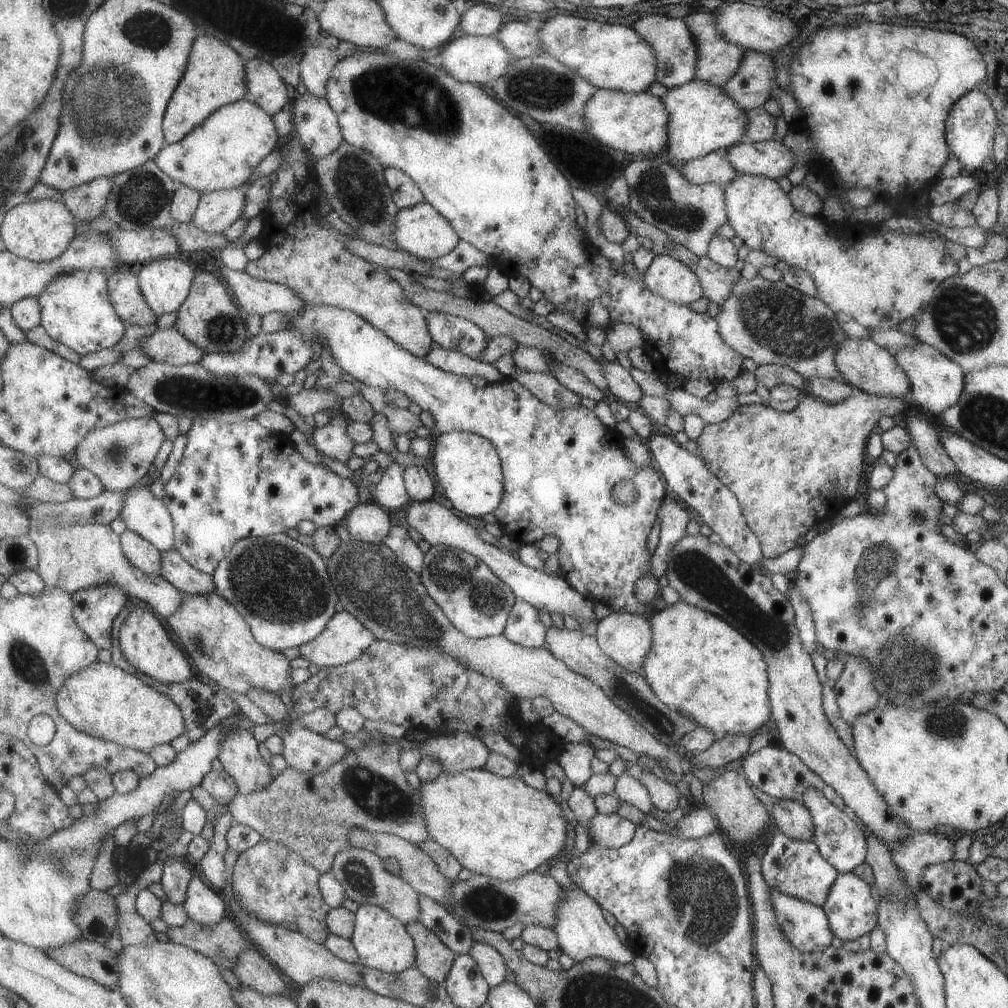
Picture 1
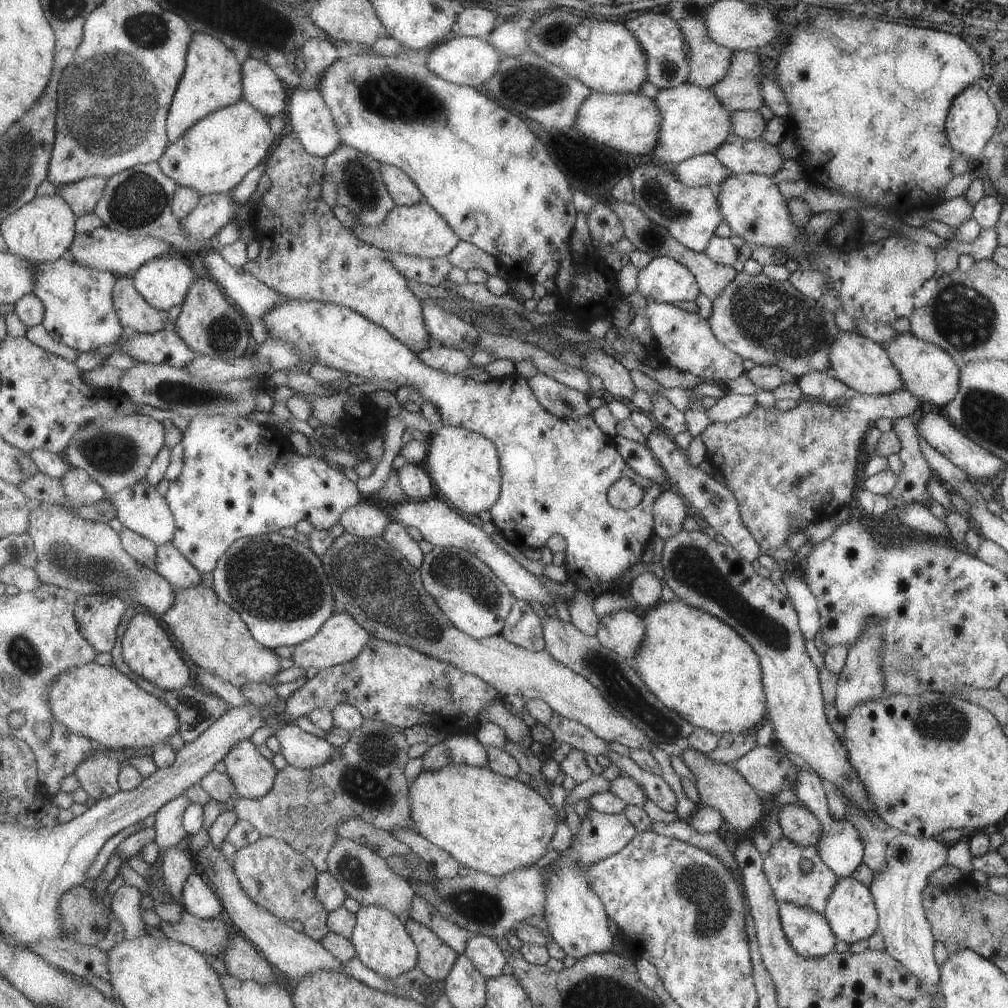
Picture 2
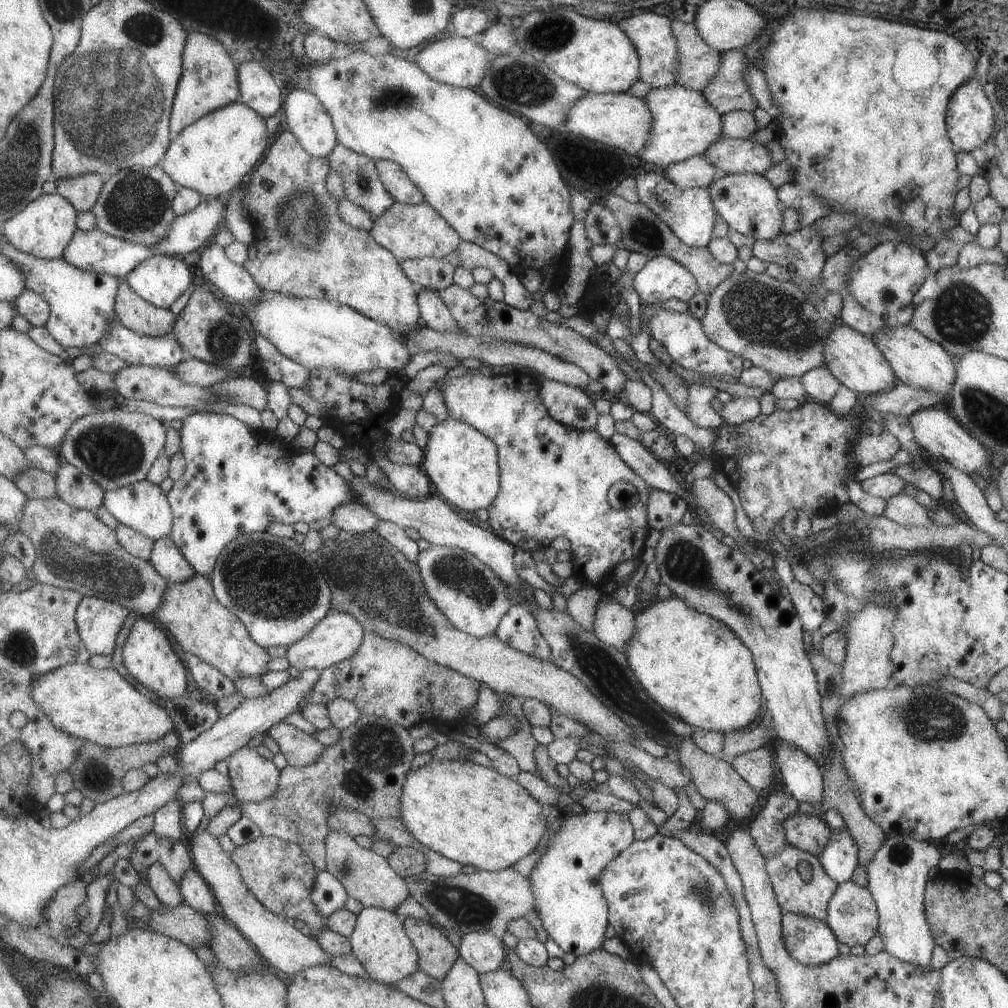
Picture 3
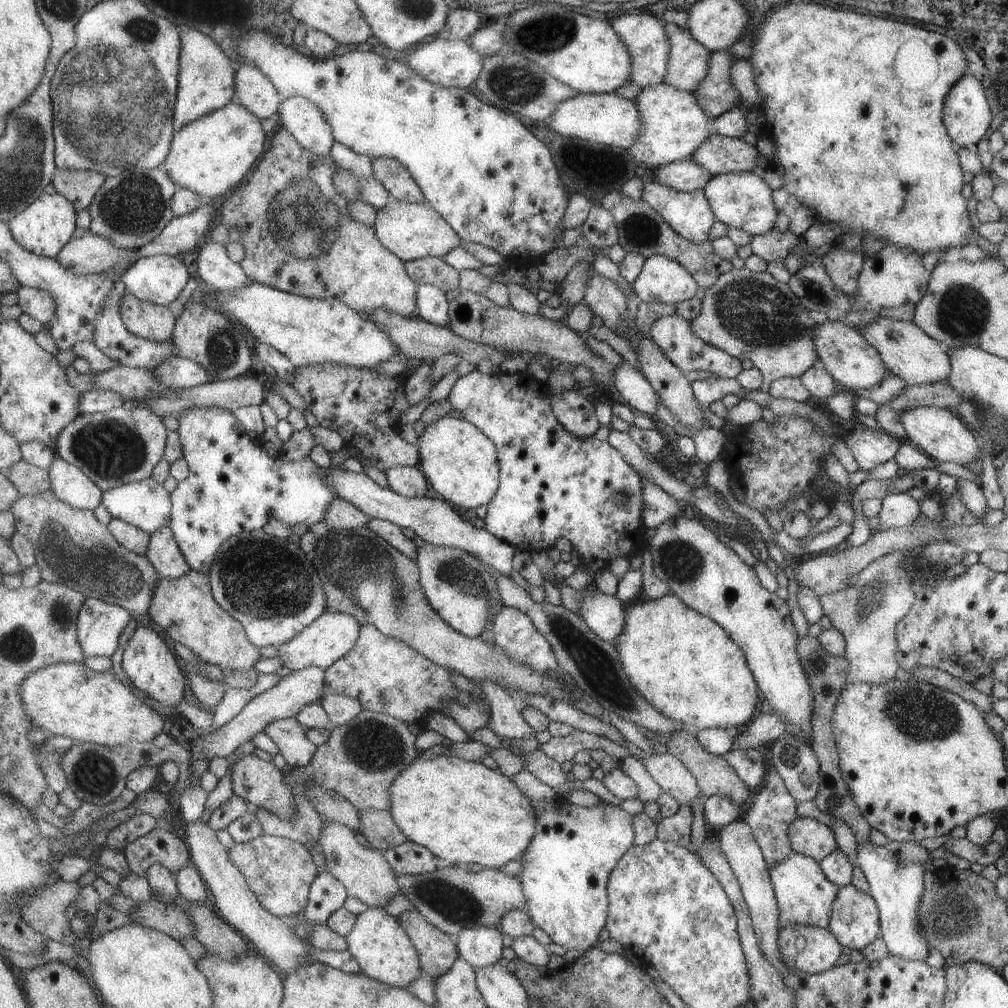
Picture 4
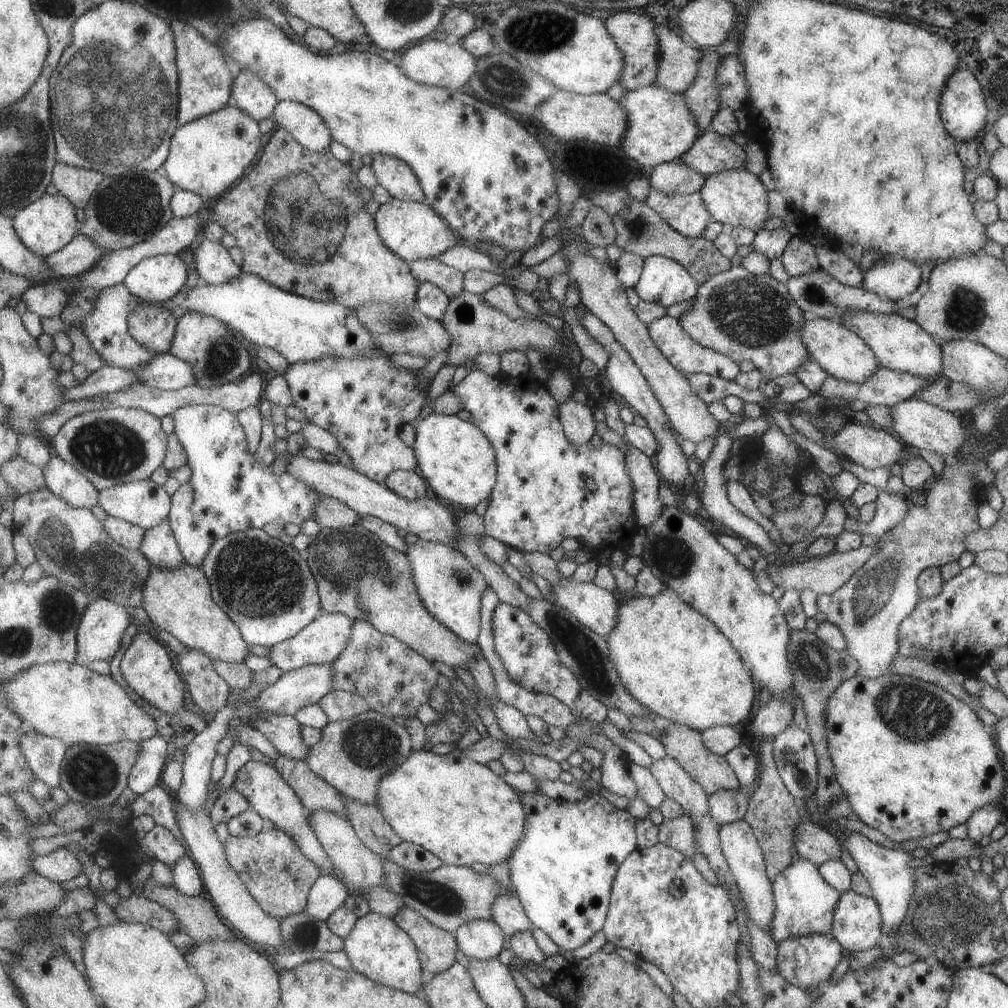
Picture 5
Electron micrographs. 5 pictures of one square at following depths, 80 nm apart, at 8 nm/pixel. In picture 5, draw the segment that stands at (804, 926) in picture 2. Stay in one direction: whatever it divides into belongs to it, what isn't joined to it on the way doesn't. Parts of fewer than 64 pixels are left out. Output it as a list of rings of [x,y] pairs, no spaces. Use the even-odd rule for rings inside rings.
[[[831,934],[783,939],[776,944],[776,972],[794,987],[809,991],[831,976],[833,968],[841,960],[841,950],[841,945]]]

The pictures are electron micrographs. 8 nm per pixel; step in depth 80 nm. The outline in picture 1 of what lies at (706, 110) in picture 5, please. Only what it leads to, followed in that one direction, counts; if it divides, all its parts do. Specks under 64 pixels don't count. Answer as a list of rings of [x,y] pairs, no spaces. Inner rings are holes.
[[[745,51],[741,57],[739,66],[731,75],[730,80],[719,88],[742,110],[756,109],[771,98],[771,91],[777,88],[774,78],[774,66],[769,54],[757,51]]]

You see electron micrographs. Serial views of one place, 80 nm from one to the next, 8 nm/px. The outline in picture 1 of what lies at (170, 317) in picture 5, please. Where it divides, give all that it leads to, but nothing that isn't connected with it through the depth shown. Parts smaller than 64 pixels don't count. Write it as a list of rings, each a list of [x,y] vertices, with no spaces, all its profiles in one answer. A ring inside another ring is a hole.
[[[117,268],[108,282],[111,302],[127,326],[157,326],[160,317],[140,287],[139,270]]]

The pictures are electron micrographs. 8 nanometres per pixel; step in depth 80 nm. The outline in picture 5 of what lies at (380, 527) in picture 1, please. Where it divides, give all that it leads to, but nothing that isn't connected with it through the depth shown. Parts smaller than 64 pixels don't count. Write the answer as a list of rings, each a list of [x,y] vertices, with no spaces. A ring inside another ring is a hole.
[[[323,495],[317,504],[315,519],[323,529],[337,530],[346,526],[357,525],[361,518],[347,503],[339,499]]]

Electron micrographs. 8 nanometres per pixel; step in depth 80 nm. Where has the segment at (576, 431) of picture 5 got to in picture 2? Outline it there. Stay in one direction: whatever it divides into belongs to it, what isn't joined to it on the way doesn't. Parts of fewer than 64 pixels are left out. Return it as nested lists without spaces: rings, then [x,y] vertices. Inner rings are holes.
[[[535,374],[527,380],[535,398],[551,415],[563,420],[577,420],[581,416],[590,416],[592,412],[587,406],[588,397],[563,386],[545,374]]]

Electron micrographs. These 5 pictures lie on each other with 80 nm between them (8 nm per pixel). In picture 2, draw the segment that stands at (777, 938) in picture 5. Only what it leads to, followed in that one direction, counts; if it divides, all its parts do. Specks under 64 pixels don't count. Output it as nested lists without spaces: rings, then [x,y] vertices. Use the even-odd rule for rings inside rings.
[[[784,837],[779,838],[779,842],[775,842],[771,846],[771,850],[763,856],[762,868],[776,900],[789,902],[789,904],[795,904],[795,906],[803,906],[807,910],[824,914],[827,898],[833,891],[837,879],[835,874],[823,864],[815,847],[798,846]],[[805,858],[811,862],[812,866],[810,872],[803,874],[801,860],[805,860]]]

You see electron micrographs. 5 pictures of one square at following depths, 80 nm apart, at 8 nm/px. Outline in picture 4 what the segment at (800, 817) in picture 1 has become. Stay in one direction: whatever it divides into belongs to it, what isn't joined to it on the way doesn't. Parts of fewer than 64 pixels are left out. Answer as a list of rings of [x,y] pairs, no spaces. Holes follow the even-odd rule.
[[[797,817],[788,826],[788,837],[795,853],[819,862],[837,849],[833,831],[818,820]]]

